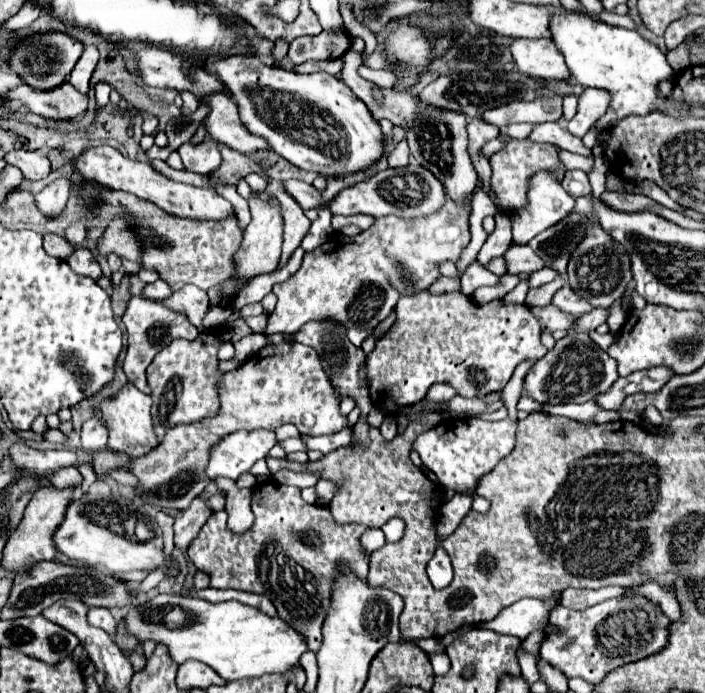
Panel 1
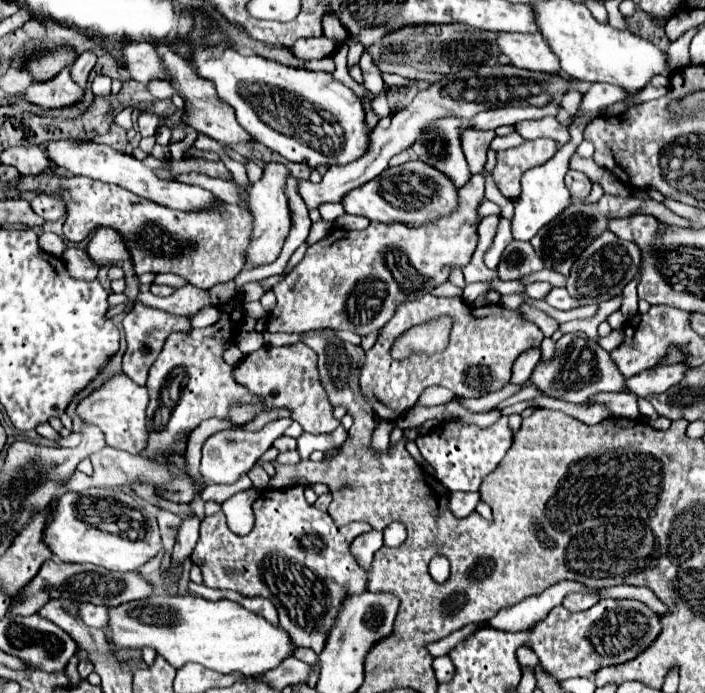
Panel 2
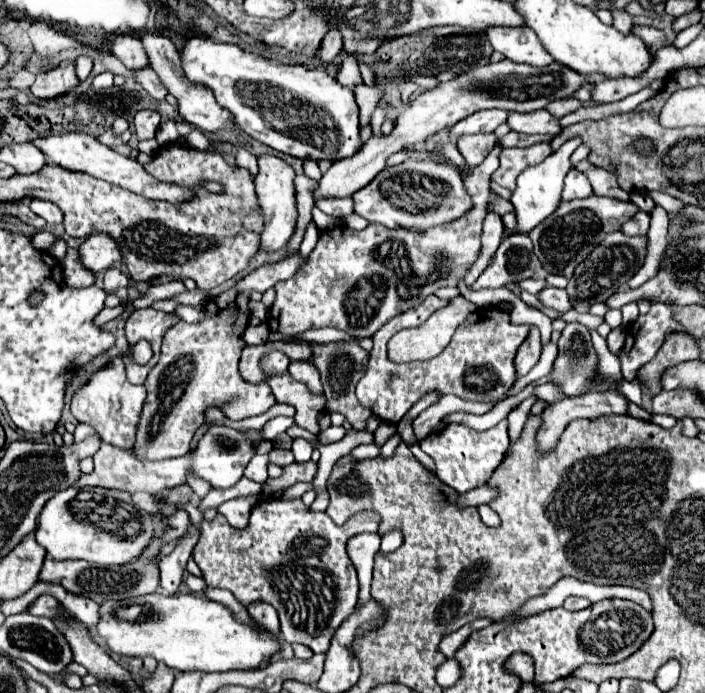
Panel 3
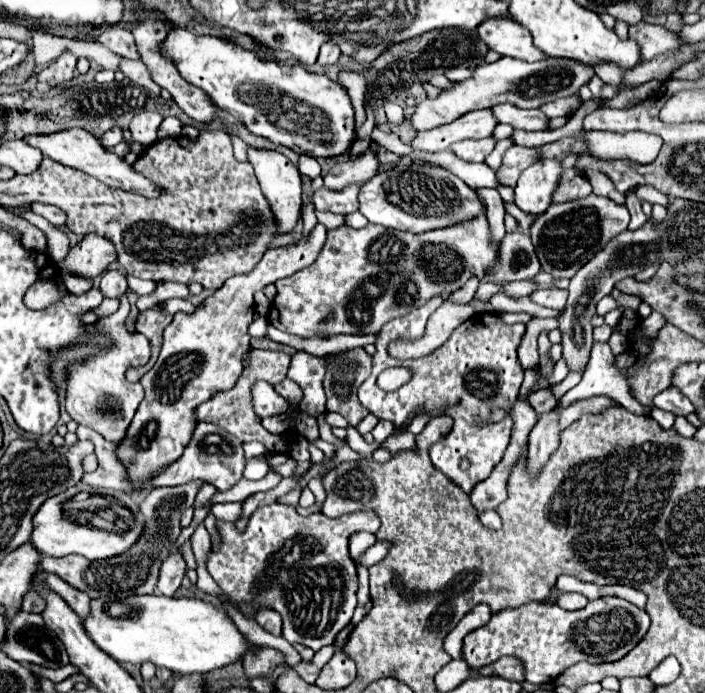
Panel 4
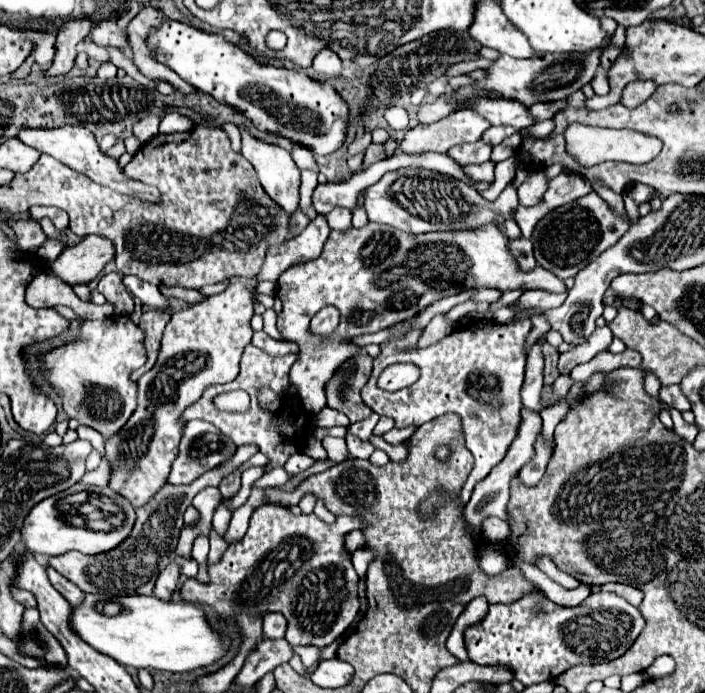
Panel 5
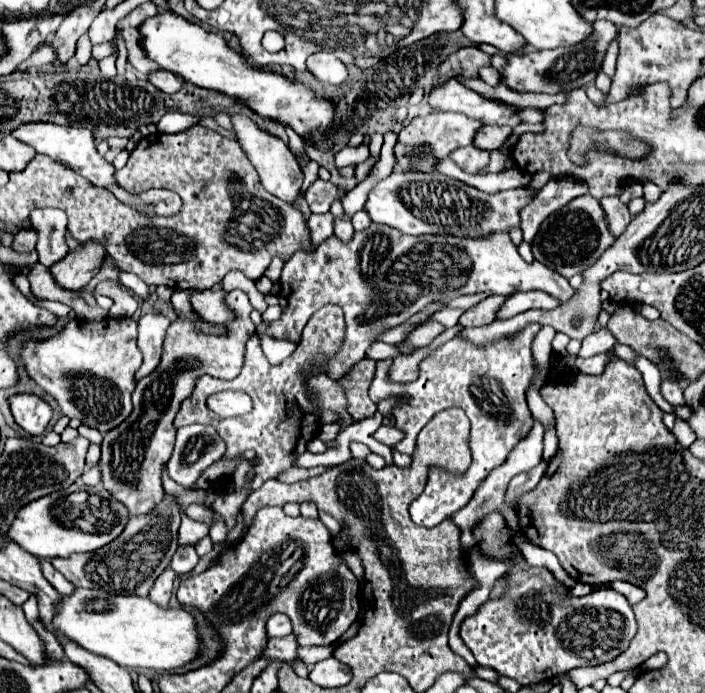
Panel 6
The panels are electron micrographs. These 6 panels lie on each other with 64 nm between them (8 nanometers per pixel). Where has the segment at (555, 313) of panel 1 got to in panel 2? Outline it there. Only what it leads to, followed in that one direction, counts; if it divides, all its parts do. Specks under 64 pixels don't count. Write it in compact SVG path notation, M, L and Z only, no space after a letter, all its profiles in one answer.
M522 304L522 306L520 306L520 310L522 310L524 318L526 318L526 320L530 320L530 322L534 322L546 338L550 338L560 326L560 322L558 322L558 320L554 320L552 316L548 316L546 312L542 312L542 310L534 308L534 306Z

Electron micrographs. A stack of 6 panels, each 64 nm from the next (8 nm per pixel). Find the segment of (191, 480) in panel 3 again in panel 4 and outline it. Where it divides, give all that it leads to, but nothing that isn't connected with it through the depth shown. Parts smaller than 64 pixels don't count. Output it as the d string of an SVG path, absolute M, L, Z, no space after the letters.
M203 484L200 491L196 495L194 508L200 508L209 505L210 498L216 493L217 489L211 484Z

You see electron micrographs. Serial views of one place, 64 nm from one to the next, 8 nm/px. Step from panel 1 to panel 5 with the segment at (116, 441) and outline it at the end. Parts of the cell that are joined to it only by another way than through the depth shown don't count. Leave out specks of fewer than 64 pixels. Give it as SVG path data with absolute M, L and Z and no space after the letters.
M128 316L86 320L78 342L42 356L44 374L62 396L68 418L76 418L80 424L98 430L104 438L118 434L136 410L138 386L130 380L130 372L144 362L144 334Z

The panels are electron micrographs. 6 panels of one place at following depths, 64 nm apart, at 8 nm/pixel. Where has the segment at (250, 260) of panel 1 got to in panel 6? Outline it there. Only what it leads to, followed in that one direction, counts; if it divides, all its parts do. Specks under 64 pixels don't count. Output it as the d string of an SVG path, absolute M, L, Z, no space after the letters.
M244 114L232 116L232 122L234 122L234 130L236 130L238 144L240 144L240 148L246 152L246 156L250 158L250 162L254 164L254 168L258 170L258 176L260 176L262 186L264 186L270 194L278 196L280 200L284 200L284 202L288 202L288 204L294 204L294 200L298 198L300 186L302 186L302 168L300 168L298 162L294 160L294 156L292 156L292 152L288 150L288 146L286 146L280 138L276 138L276 136L260 130L260 128L258 128L248 116L244 116Z

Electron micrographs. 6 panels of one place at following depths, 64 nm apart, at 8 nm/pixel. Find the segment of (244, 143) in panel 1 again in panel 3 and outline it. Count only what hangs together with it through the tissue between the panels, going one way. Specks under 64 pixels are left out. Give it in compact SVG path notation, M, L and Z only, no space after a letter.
M156 32L156 34L142 34L142 44L146 44L146 54L150 56L150 64L152 64L154 72L160 76L160 80L168 88L168 92L178 100L180 116L186 122L194 124L196 128L200 128L200 130L204 130L208 134L214 134L214 132L220 132L220 130L232 130L234 128L232 114L216 102L212 90L206 88L204 84L196 84L196 82L190 82L186 78L186 74L182 70L180 54L174 48L174 44L170 42L170 38L166 38L160 32Z

